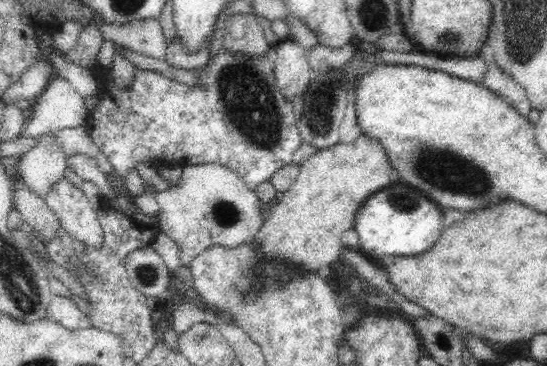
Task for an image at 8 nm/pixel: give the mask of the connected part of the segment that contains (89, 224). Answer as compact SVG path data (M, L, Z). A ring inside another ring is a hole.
M65 178L59 179L49 187L44 200L73 239L89 247L101 247L103 230L97 219L98 212L81 188Z

